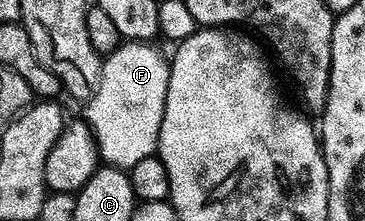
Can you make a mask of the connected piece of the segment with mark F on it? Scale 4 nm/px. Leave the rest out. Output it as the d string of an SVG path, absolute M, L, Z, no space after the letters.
M125 42L121 44L119 48L112 54L109 54L105 61L101 64L100 81L96 86L96 92L93 93L92 100L87 102L86 114L84 114L85 120L94 132L96 143L98 144L99 156L101 160L111 167L117 167L117 169L132 171L140 162L153 158L160 146L160 135L162 129L162 123L165 119L165 107L168 102L169 93L169 81L172 78L171 62L164 57L157 49L157 46L150 44L149 42Z

